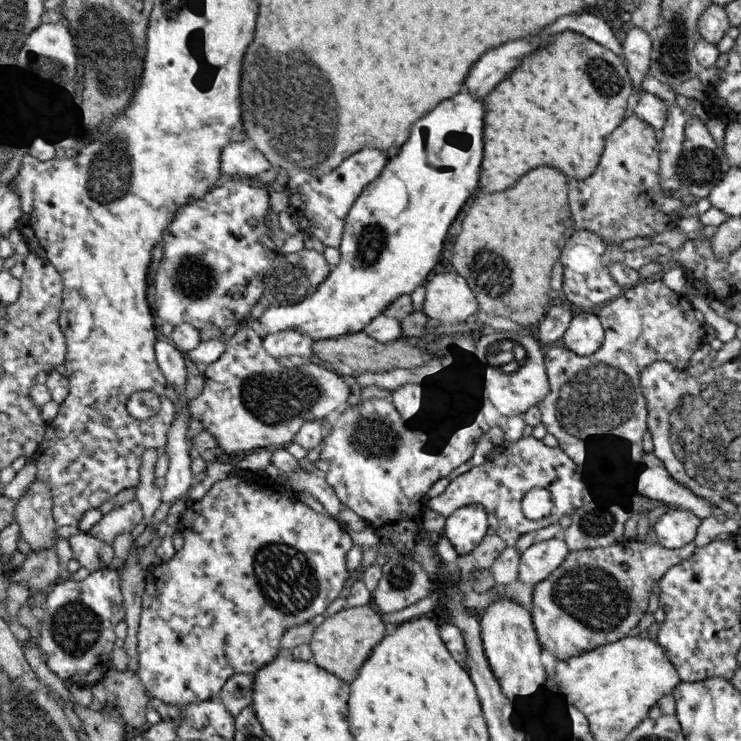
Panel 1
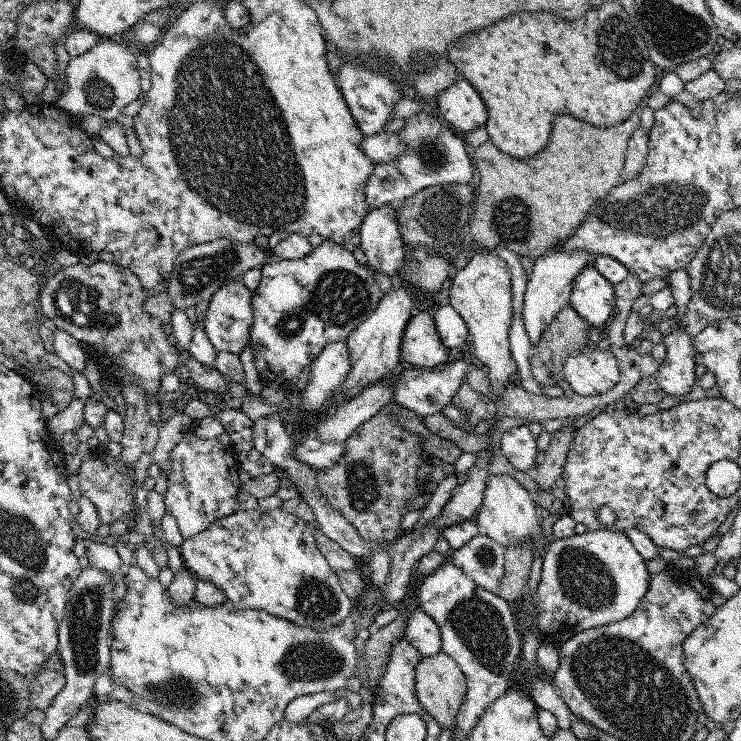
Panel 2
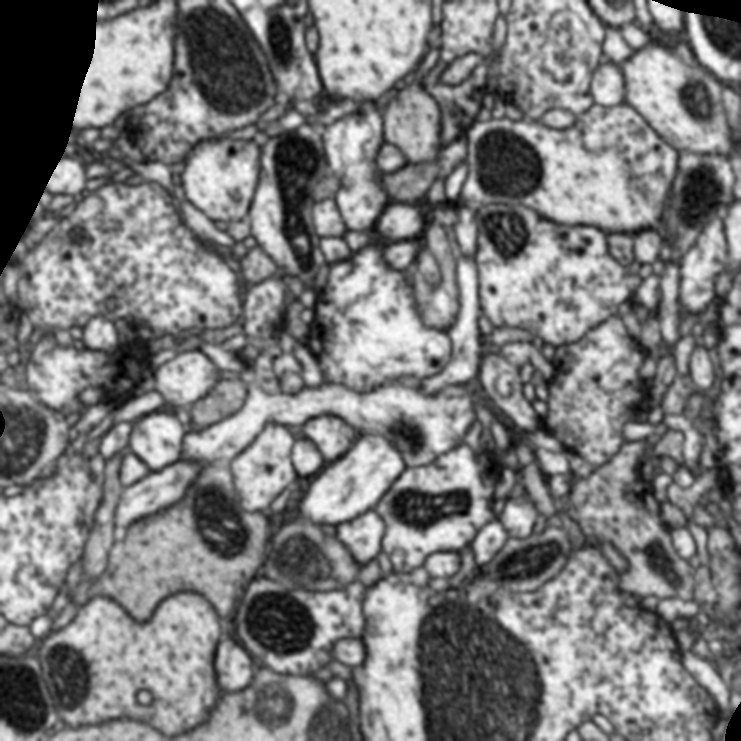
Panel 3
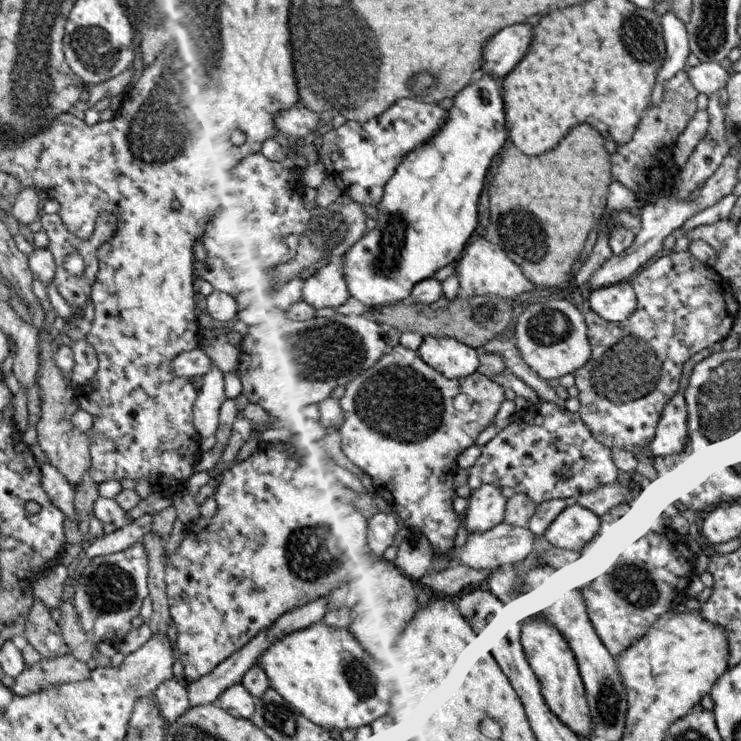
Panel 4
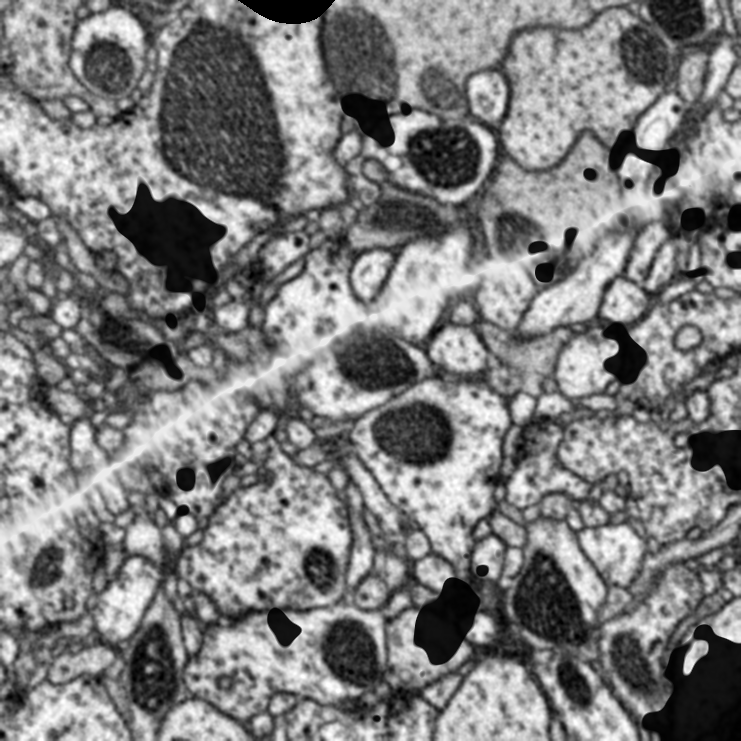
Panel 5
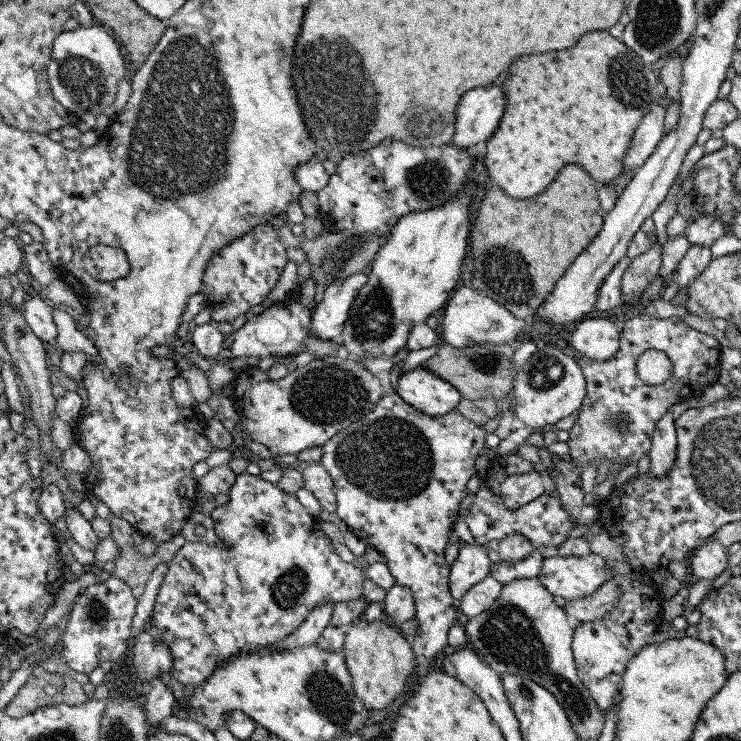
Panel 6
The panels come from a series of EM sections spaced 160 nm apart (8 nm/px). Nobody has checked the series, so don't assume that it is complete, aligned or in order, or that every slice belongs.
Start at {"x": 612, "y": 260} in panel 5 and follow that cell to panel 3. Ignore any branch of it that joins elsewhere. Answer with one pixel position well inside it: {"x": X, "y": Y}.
{"x": 423, "y": 427}

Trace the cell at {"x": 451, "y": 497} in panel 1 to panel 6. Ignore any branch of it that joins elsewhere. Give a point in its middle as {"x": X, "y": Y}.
{"x": 544, "y": 522}

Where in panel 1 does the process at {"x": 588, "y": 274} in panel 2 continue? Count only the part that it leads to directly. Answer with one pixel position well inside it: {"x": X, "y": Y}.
{"x": 584, "y": 337}

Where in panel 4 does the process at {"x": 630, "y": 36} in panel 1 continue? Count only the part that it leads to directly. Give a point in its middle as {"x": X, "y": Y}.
{"x": 676, "y": 46}

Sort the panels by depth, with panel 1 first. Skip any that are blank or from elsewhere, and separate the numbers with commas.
1, 4, 6, 5, 3, 2

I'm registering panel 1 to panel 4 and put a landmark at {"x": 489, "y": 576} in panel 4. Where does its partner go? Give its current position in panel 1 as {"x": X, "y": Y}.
{"x": 468, "y": 612}

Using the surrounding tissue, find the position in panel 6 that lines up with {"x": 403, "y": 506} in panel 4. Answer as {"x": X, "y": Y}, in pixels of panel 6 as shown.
{"x": 390, "y": 551}

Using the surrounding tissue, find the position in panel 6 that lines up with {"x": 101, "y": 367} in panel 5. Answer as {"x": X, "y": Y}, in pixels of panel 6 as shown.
{"x": 84, "y": 390}

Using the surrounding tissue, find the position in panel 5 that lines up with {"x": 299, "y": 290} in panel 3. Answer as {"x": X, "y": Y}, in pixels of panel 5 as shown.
{"x": 517, "y": 477}

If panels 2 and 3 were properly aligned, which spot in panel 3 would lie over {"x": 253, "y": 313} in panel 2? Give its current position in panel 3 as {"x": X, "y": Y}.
{"x": 490, "y": 513}

